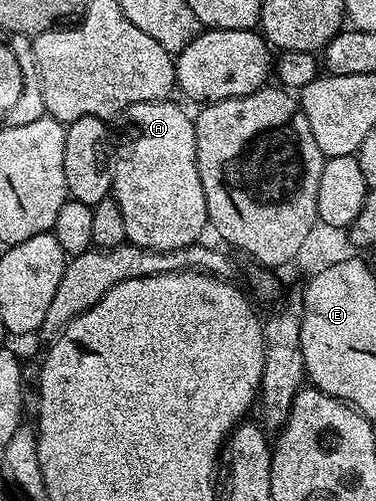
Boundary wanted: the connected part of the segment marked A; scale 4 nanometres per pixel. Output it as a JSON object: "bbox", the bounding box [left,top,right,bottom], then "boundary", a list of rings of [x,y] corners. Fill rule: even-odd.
{"bbox":[111,100,209,253],"boundary":[[[172,100],[148,101],[147,103],[135,103],[127,107],[125,112],[119,118],[121,126],[115,129],[115,153],[116,160],[113,163],[113,188],[111,195],[119,203],[119,211],[123,211],[123,227],[127,227],[126,242],[139,247],[147,247],[156,253],[166,253],[182,249],[188,245],[196,245],[202,240],[201,232],[207,229],[209,225],[209,216],[207,215],[207,199],[203,195],[203,183],[199,179],[199,167],[197,166],[197,144],[195,143],[195,131],[197,126],[192,116],[188,117],[177,105],[172,105]]]}

